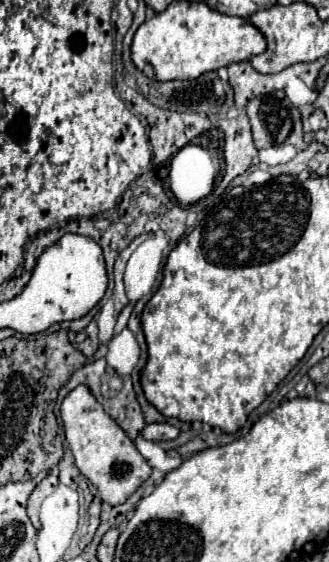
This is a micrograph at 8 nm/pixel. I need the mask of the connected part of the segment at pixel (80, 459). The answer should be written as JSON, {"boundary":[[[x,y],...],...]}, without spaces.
{"boundary":[[[80,385],[66,395],[60,407],[66,441],[70,443],[76,467],[96,487],[102,501],[116,507],[124,503],[152,473],[146,459],[138,453],[130,437],[104,413],[88,387]]]}

